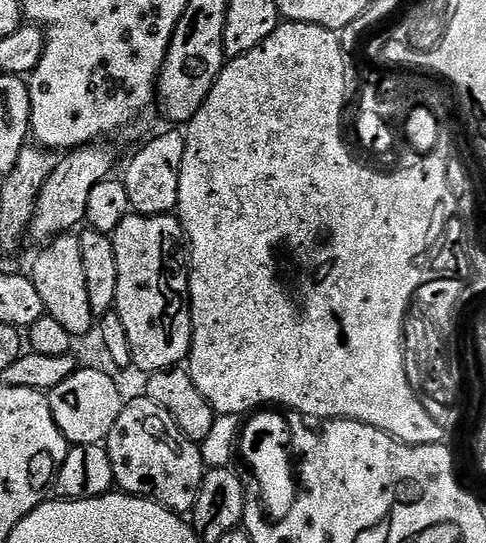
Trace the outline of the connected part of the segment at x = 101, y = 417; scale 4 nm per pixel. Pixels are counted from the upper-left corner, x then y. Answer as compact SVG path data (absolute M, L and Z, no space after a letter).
M79 368L68 380L56 384L56 388L49 391L50 407L52 416L60 428L67 442L76 446L97 446L105 443L108 432L112 432L112 424L116 424L116 416L120 416L124 405L122 390L118 387L118 382L110 374L105 374L102 370L86 370Z

